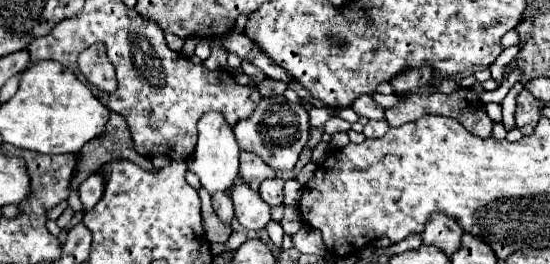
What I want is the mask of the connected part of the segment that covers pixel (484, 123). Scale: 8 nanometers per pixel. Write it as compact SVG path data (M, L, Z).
M459 87L455 93L445 95L445 93L405 93L401 95L399 103L395 107L385 109L385 119L389 127L401 127L407 121L415 121L423 115L443 115L443 117L457 117L457 121L463 123L463 127L473 133L475 137L491 137L493 131L493 121L485 113L485 105L481 99L475 95L473 89Z

